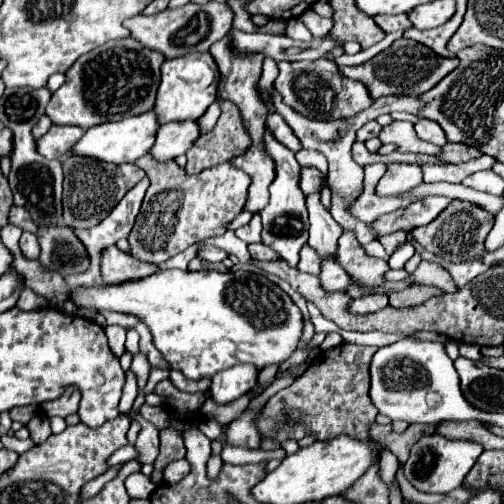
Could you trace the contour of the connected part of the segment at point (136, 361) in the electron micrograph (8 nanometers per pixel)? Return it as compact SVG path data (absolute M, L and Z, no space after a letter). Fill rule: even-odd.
M136 353L136 355L134 355L134 359L132 359L132 367L130 367L130 371L136 375L138 387L140 387L140 389L144 389L144 387L146 387L146 381L148 381L148 373L150 373L150 365L148 365L146 355Z

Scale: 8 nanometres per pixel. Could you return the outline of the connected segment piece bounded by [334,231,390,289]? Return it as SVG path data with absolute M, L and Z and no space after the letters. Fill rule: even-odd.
M344 231L338 239L338 249L334 259L350 275L352 283L364 289L376 289L386 283L384 275L390 271L388 261L370 257L352 231Z

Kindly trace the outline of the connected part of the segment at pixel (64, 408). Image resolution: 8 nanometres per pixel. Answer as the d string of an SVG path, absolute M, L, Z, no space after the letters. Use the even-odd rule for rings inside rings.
M70 385L70 387L66 387L66 391L62 393L62 397L40 403L40 411L42 411L46 417L54 417L54 415L66 417L66 415L72 415L72 413L78 411L80 397L82 397L82 393L80 393L76 387Z

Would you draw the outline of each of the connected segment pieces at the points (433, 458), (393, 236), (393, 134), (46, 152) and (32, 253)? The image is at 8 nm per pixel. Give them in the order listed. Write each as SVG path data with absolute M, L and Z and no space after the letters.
M438 433L424 435L412 449L404 463L404 477L422 493L450 493L462 485L470 467L478 461L484 447L474 441L450 441Z
M396 231L396 233L388 233L388 235L380 235L380 243L384 245L386 253L392 255L394 249L406 241L406 233L404 231Z
M392 121L388 127L382 129L380 141L394 143L398 147L398 151L403 153L437 155L442 149L438 145L422 141L414 131L414 123L410 123L410 121Z
M52 125L46 135L36 139L36 151L46 159L62 159L84 131L80 127Z
M22 233L22 237L20 237L20 249L22 249L22 255L26 259L38 259L40 257L38 237L32 235L32 233Z

